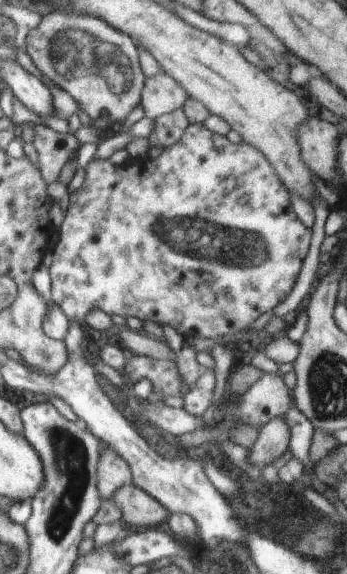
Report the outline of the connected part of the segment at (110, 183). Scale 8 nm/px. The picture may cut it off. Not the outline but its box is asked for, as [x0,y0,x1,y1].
[50,123,311,339]

